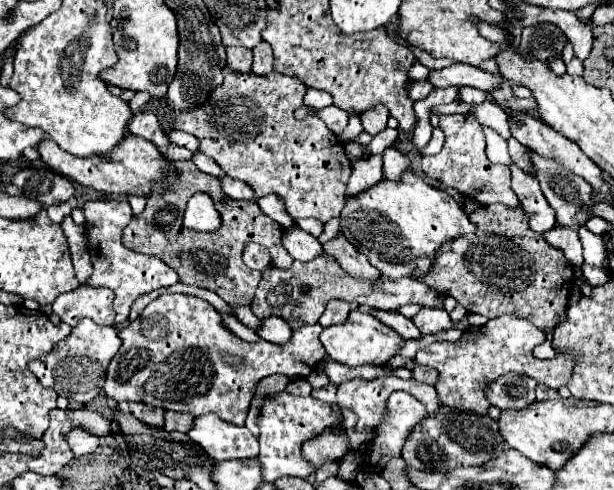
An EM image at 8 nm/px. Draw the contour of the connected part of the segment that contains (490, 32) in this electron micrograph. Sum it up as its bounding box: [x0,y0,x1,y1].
[478,24,508,42]

